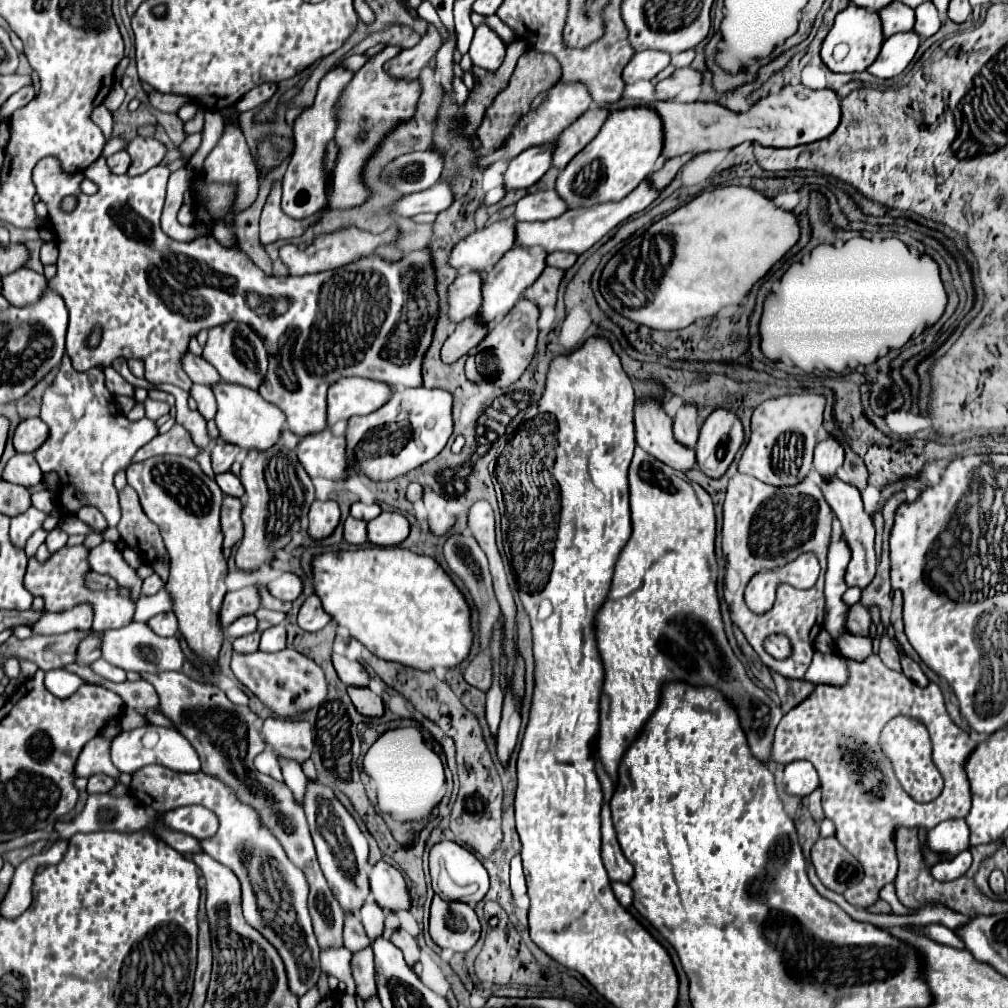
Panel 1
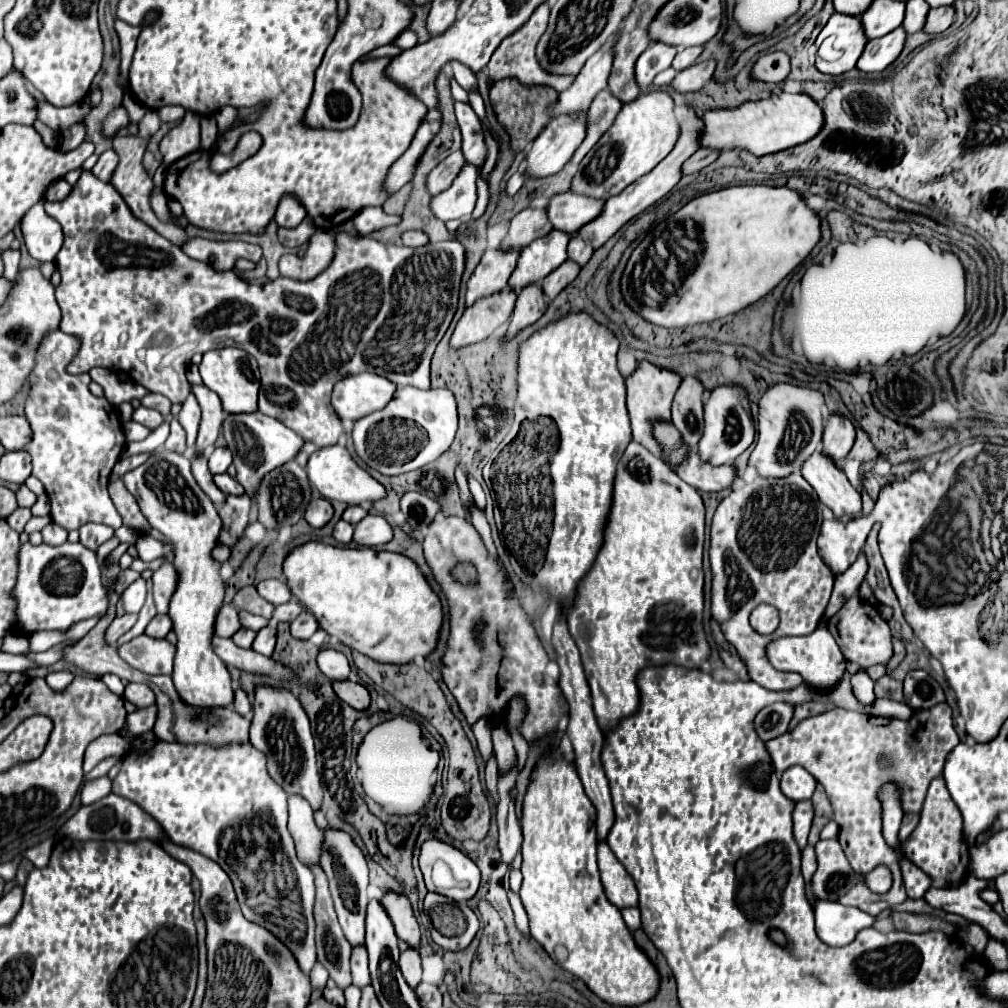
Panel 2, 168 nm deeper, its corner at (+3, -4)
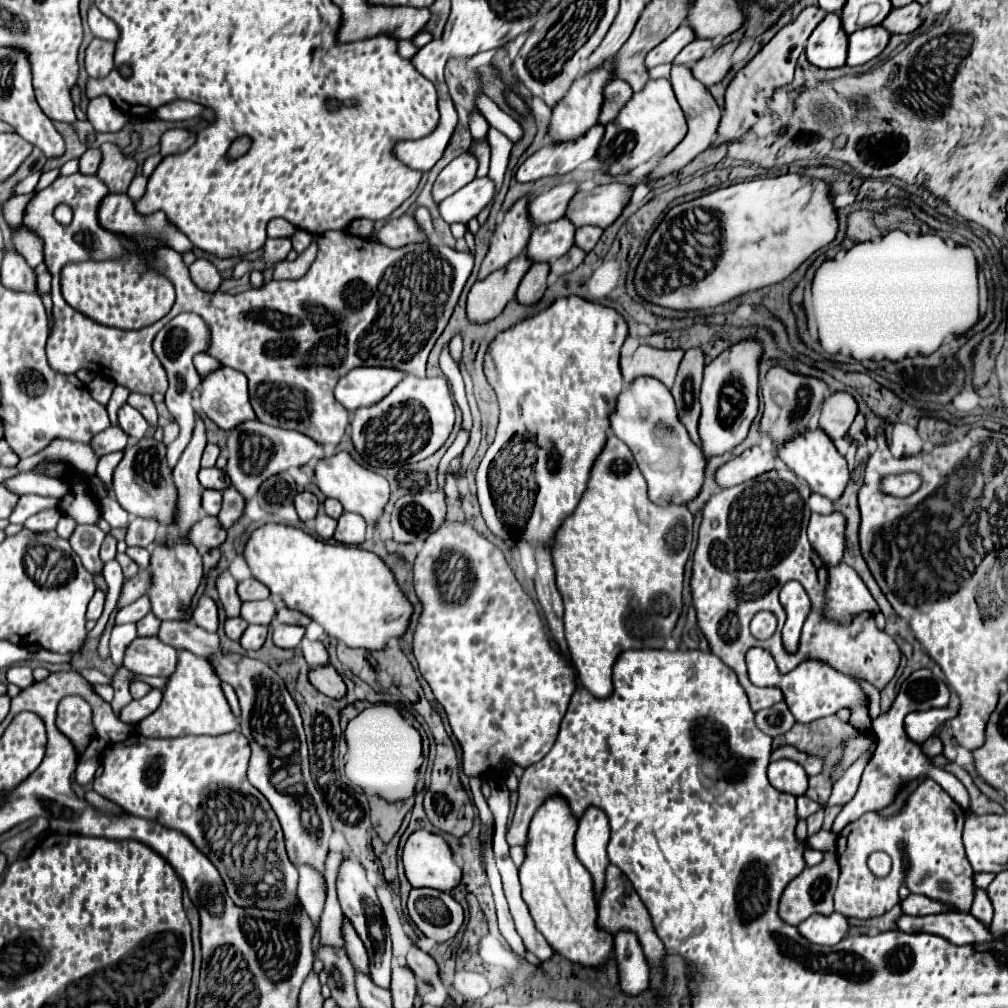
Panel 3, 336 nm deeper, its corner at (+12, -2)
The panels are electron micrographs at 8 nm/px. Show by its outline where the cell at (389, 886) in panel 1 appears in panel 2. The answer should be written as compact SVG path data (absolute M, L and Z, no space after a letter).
M388 891L388 893L384 893L384 897L380 901L386 907L386 913L390 915L390 919L396 927L396 935L402 941L406 941L410 947L418 949L420 947L420 927L416 923L408 897Z

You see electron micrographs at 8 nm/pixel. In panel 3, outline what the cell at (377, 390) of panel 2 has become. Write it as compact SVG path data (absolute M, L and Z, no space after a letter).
M357 367L339 379L335 385L335 399L351 413L359 407L375 405L403 379L397 369L385 367Z

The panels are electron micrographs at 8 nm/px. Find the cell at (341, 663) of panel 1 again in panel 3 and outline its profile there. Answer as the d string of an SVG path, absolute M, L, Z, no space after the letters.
M303 639L301 641L301 649L303 649L303 655L305 655L305 661L309 663L311 669L315 667L323 667L329 663L329 653L325 649L325 645L321 641L309 641L309 639Z

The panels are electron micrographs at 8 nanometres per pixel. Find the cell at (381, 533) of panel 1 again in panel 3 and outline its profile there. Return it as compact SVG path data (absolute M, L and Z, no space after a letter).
M343 513L339 517L335 539L343 545L361 545L365 541L365 533L367 533L367 523L363 517L355 513Z

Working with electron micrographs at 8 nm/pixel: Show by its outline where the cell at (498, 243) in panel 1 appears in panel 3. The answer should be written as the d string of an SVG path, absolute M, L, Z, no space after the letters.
M565 183L565 185L557 185L537 197L533 197L529 201L529 209L527 209L533 227L561 219L567 209L567 203L575 195L575 191L577 191L575 183Z

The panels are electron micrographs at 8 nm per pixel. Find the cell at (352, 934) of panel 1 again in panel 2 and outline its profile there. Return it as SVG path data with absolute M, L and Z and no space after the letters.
M364 947L352 949L352 979L356 987L366 987L370 985L370 973L368 973L368 955Z

